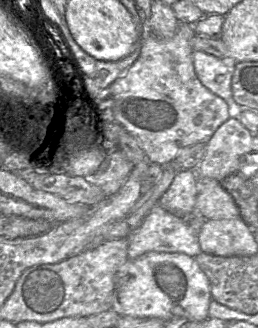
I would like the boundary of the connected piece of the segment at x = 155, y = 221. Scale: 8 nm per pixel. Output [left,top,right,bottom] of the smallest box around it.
[127,205,202,259]

